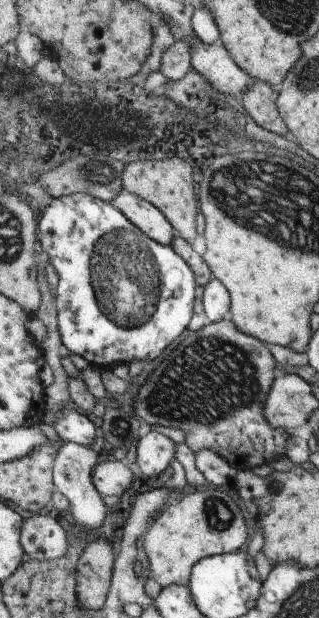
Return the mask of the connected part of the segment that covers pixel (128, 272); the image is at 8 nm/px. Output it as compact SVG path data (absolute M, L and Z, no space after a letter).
M73 193L54 199L50 205L43 209L40 222L40 239L43 250L49 254L49 262L59 276L56 297L58 298L58 325L64 346L73 354L78 354L86 359L91 366L103 369L112 369L118 364L130 363L133 360L144 359L144 362L155 360L165 348L169 348L175 340L190 326L196 308L195 290L197 290L196 274L189 263L172 247L164 245L147 236L124 212L112 202L104 202L99 197L89 193Z

